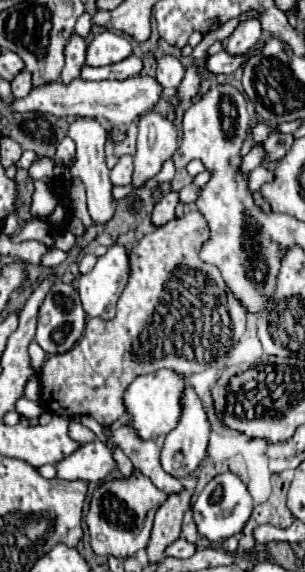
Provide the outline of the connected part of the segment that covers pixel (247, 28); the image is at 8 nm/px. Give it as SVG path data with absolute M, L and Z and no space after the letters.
M248 18L236 26L232 36L226 40L226 52L228 54L244 54L250 50L262 36L260 22L256 18Z

